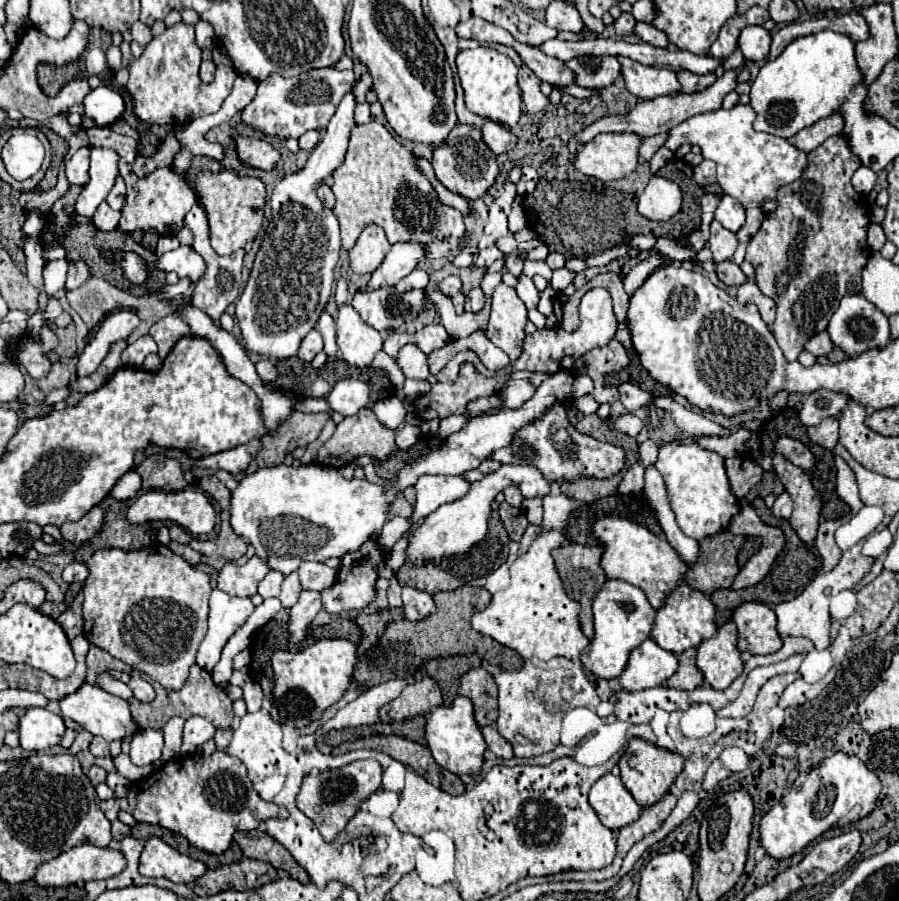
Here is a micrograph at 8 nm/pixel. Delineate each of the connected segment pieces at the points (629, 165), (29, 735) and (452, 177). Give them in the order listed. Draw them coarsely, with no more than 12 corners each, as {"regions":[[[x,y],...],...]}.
{"regions":[[[597,134],[577,148],[585,176],[619,180],[637,168],[641,138]],[[29,708],[19,718],[25,750],[49,750],[65,732],[63,718]],[[461,124],[435,146],[437,180],[467,200],[499,174],[481,130]]]}

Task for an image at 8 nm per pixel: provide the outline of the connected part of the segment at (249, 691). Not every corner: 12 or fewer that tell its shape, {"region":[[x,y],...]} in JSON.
{"region":[[257,682],[243,686],[247,712],[257,712],[263,702],[263,690]]}

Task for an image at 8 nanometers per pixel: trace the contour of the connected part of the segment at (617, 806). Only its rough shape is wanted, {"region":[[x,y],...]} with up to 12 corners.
{"region":[[611,772],[593,784],[589,804],[603,826],[635,822],[641,806]]}

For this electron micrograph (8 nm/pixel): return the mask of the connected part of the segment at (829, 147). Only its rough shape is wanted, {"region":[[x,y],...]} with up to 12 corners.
{"region":[[841,134],[801,178],[745,260],[777,304],[789,360],[861,292],[869,208]]}

